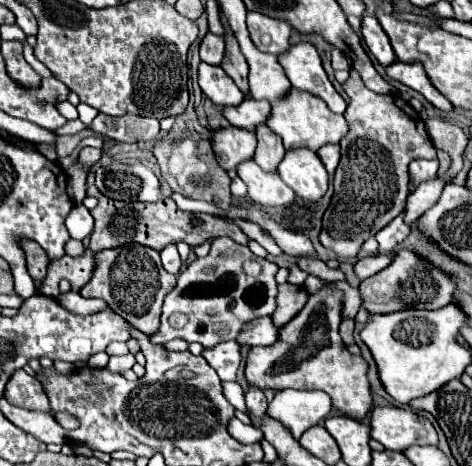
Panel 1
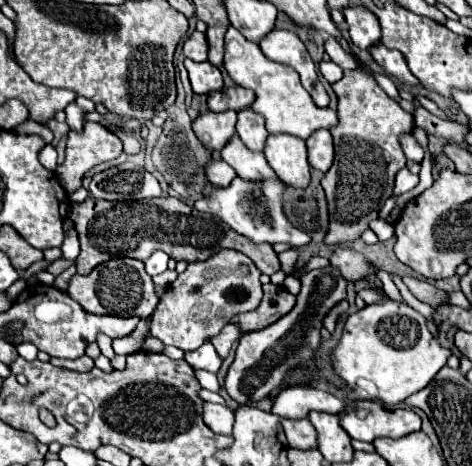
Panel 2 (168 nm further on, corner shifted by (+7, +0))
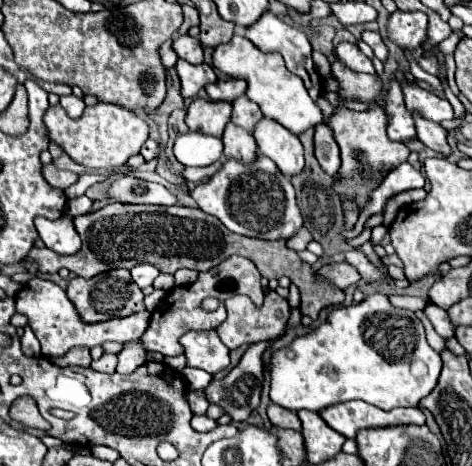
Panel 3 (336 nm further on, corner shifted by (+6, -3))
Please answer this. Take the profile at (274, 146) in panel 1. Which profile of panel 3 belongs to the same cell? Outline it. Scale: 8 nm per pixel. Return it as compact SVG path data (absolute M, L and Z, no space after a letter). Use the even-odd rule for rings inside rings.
M241 96L241 98L235 98L231 102L233 106L233 112L231 112L231 122L235 122L237 126L253 132L253 126L263 118L261 110L247 98L247 96Z

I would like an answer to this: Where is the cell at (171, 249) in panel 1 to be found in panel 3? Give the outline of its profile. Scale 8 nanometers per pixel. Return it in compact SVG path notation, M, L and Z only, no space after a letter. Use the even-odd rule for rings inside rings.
M137 264L137 266L133 266L129 272L131 272L133 282L135 282L141 290L147 288L147 286L151 286L153 280L159 276L159 270L157 270L153 264Z

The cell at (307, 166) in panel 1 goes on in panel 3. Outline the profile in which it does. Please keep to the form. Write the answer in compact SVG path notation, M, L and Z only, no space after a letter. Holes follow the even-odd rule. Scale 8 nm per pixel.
M261 118L253 130L253 138L257 148L271 158L285 176L293 176L303 170L303 146L299 138L279 122Z

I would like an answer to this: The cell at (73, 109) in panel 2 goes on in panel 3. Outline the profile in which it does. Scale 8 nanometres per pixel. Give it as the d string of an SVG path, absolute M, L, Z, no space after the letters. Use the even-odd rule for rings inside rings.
M69 94L69 96L61 96L61 106L65 108L65 112L71 116L71 118L79 118L85 110L85 104L81 98Z

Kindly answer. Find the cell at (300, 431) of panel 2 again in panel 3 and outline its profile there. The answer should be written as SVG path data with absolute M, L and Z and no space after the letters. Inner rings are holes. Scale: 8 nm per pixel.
M269 404L267 408L267 416L271 420L273 426L281 426L281 428L291 428L291 430L301 430L301 422L297 418L297 412L291 412L291 410L285 410L283 406L277 406L277 404Z

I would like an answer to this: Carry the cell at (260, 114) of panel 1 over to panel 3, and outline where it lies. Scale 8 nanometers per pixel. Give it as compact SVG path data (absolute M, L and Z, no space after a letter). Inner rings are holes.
M227 78L227 80L219 80L217 84L205 86L205 92L211 100L225 100L225 102L233 102L233 98L243 96L245 90L247 90L247 82L241 78Z

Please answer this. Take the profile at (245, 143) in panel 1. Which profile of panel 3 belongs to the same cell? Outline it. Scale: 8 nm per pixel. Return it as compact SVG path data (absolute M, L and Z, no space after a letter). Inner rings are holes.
M195 98L189 104L187 116L185 116L189 130L211 134L211 136L221 136L229 120L231 120L229 102L213 102L203 98Z

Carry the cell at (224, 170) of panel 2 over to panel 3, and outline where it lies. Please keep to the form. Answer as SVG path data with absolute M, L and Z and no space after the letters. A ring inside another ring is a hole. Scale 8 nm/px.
M215 162L215 166L209 168L183 168L183 178L187 178L189 182L203 182L209 176L213 176L219 170L221 162Z

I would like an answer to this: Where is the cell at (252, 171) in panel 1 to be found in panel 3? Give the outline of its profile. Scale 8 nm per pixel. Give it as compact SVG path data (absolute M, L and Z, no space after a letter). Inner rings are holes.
M229 122L225 126L221 140L225 146L223 158L237 158L241 162L251 162L255 158L255 150L257 150L255 138L247 130L241 130L241 126Z

